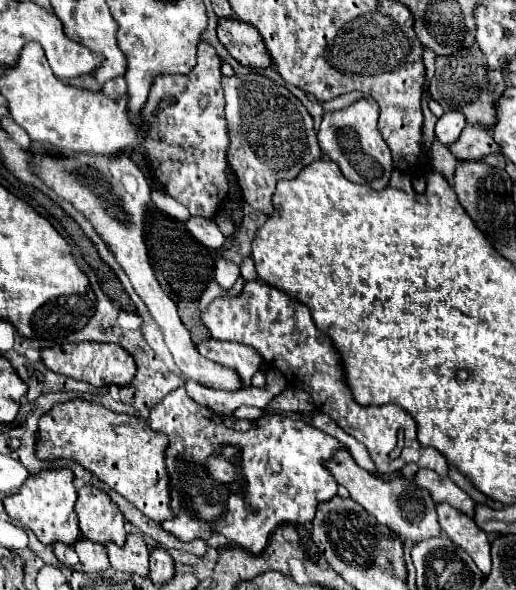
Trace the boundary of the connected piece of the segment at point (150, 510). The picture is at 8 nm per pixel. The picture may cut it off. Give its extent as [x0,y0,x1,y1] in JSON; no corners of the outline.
[37,398,173,522]

